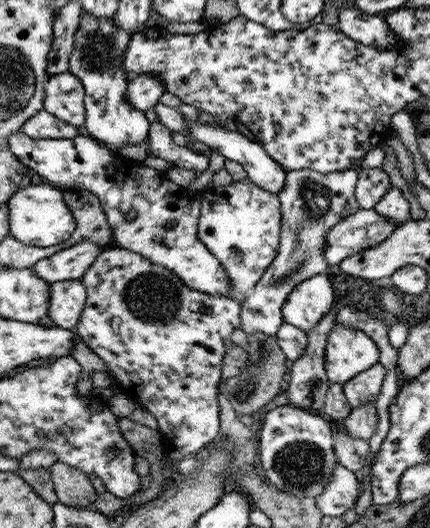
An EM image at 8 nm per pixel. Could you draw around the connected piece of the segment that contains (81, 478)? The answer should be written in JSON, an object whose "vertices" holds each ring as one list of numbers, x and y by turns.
{"vertices":[[59,460,49,468,50,480,54,483,54,489,61,504,71,508,95,510,93,503,99,494,85,472]]}

